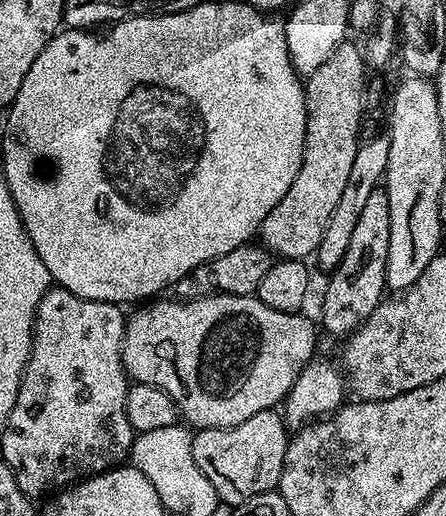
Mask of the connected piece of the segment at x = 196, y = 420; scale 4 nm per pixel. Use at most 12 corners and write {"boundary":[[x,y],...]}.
{"boundary":[[258,295],[152,299],[123,335],[134,383],[192,429],[272,411],[316,321]]}

